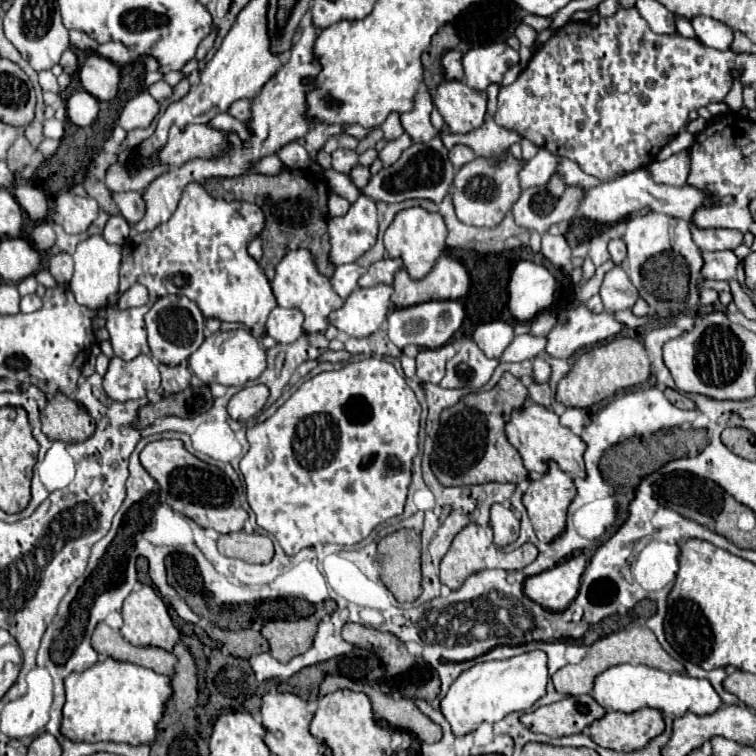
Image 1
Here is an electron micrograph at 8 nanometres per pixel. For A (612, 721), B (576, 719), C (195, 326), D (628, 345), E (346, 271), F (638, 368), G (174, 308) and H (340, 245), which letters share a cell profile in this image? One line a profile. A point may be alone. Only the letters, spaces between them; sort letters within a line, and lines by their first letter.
A
B
C G
D F
E
H

